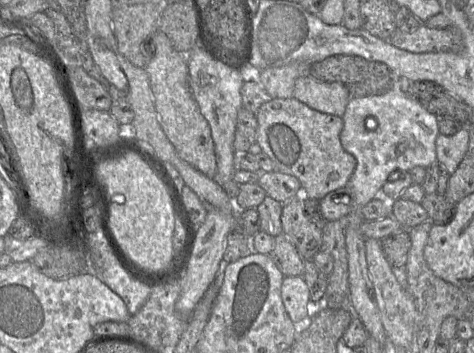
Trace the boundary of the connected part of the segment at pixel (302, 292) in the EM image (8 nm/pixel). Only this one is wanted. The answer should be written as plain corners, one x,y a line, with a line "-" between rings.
286,276
281,285
284,307
296,325
303,325
312,317
313,302
303,276

